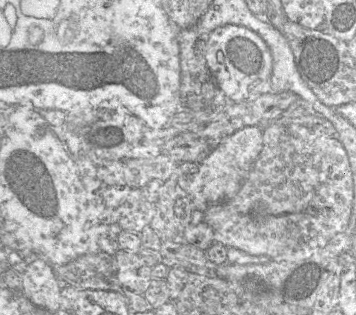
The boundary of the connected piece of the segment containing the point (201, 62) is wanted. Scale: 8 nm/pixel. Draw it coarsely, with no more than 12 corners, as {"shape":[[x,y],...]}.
{"shape":[[198,39],[180,97],[204,124],[163,153],[203,162],[228,136],[264,127],[298,99],[267,92],[235,102],[219,87]]}

